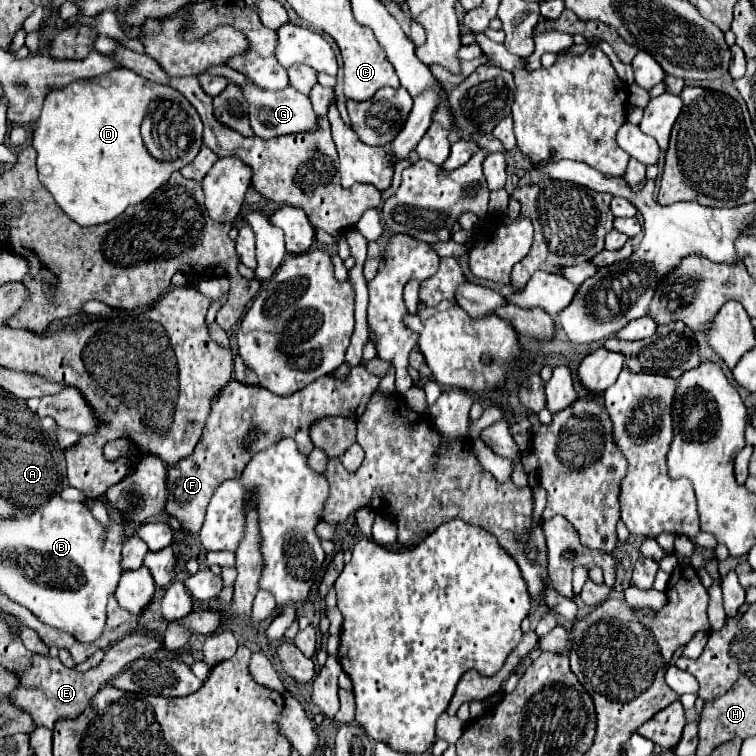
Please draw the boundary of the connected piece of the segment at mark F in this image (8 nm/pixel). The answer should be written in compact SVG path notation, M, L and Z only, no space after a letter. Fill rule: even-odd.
M363 365L353 367L345 381L335 381L327 375L287 397L279 397L259 385L245 385L231 379L229 387L225 387L219 393L217 401L213 403L211 425L203 429L201 441L197 443L195 451L177 465L167 469L165 511L177 517L183 531L183 537L177 537L175 545L179 545L181 541L187 543L189 535L199 533L203 517L207 513L207 505L217 485L221 485L223 479L239 477L249 459L253 457L253 441L251 443L245 441L249 439L251 429L257 431L255 441L267 441L267 447L285 437L293 437L299 445L299 451L311 453L313 443L309 439L309 425L319 417L331 417L331 415L359 419L367 407L367 401L371 399L371 393L375 393L377 387L379 387L379 377L367 373Z

